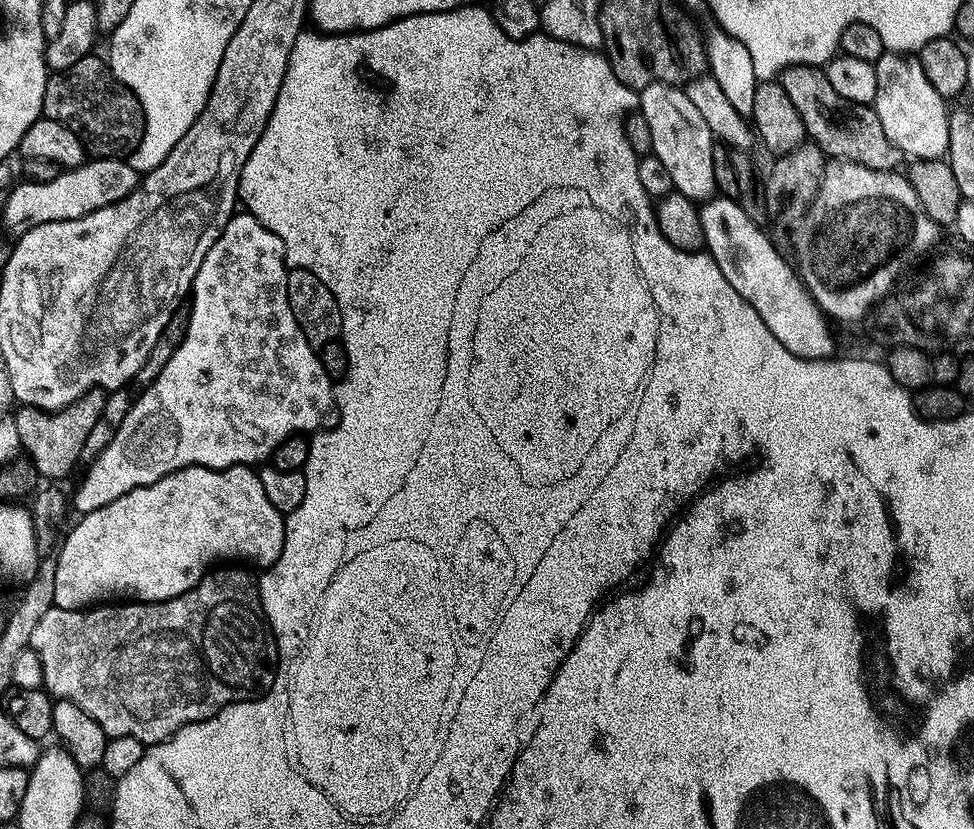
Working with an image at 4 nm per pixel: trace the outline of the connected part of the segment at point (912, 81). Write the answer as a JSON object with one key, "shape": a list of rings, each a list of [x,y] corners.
{"shape":[[[885,51],[875,62],[878,90],[875,109],[886,138],[905,157],[915,160],[939,160],[947,153],[950,134],[948,133],[949,105],[934,90],[926,73],[915,55],[903,52]]]}

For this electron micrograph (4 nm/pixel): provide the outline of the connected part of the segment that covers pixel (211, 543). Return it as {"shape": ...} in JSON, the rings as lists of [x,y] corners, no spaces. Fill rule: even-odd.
{"shape":[[[195,464],[189,468],[180,468],[176,472],[166,474],[166,478],[144,487],[136,487],[115,499],[114,502],[110,502],[109,505],[100,507],[96,511],[87,512],[80,518],[81,521],[71,530],[65,542],[63,539],[60,549],[57,551],[55,607],[79,611],[99,603],[100,598],[110,595],[111,592],[128,592],[134,595],[131,597],[137,601],[156,604],[159,601],[169,600],[175,596],[180,596],[183,592],[190,591],[199,580],[204,579],[209,569],[215,565],[212,564],[215,560],[228,560],[224,562],[249,560],[252,564],[274,565],[282,554],[285,519],[285,513],[279,512],[270,502],[270,498],[266,498],[266,490],[262,490],[259,475],[247,464],[235,464],[229,468],[203,468],[200,464]]]}

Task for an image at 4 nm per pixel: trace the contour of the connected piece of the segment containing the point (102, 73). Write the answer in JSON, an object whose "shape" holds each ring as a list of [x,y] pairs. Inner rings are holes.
{"shape":[[[96,54],[79,58],[74,66],[52,72],[46,82],[43,115],[68,127],[93,157],[119,157],[123,148],[132,148],[132,144],[136,144],[136,136],[140,136],[140,112],[136,112],[138,107],[136,92],[120,83],[108,67],[107,59],[100,57],[99,60]]]}

